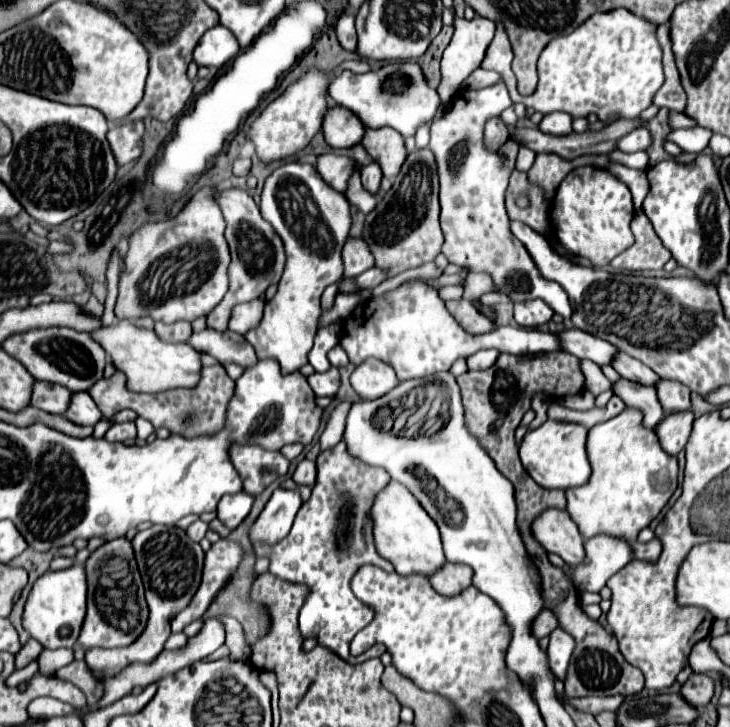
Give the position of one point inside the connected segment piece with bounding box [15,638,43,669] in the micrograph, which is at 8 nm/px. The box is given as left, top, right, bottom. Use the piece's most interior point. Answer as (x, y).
(31, 650)

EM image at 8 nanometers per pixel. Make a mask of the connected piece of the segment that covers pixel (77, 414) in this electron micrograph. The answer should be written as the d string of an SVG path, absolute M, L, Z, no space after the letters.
M76 392L72 396L66 418L80 426L94 426L96 422L102 420L102 412L96 408L96 404L88 392Z

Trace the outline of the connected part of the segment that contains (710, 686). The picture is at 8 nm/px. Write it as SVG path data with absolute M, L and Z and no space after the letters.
M690 674L682 686L682 696L696 708L706 706L714 696L714 680L708 674Z

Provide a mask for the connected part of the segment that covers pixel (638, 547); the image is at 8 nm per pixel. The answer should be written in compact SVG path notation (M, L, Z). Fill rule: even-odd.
M658 538L646 542L646 544L640 544L640 542L634 542L632 544L632 550L634 550L634 558L640 558L640 560L658 560L660 552L662 552L662 544Z

